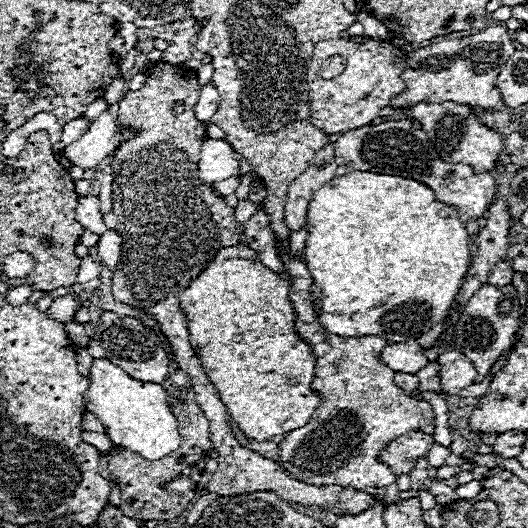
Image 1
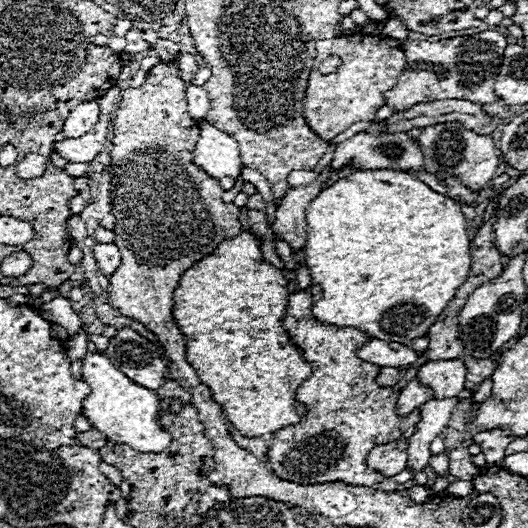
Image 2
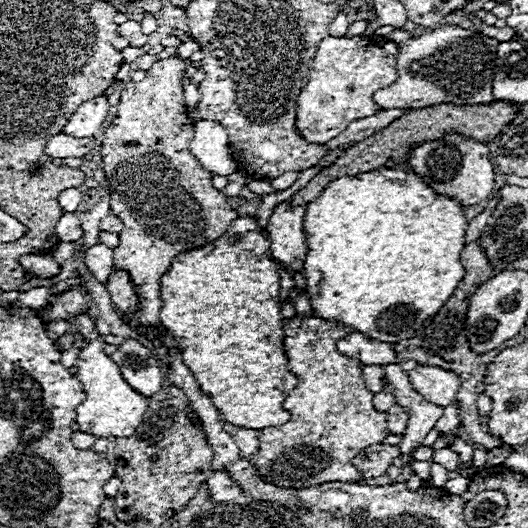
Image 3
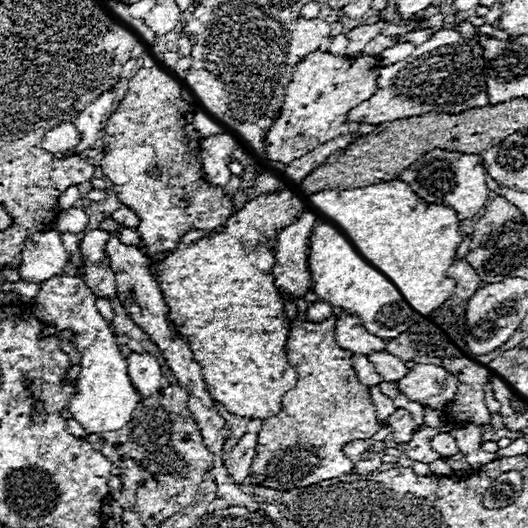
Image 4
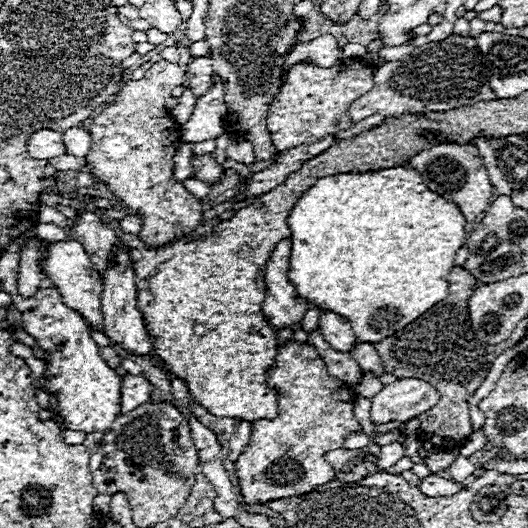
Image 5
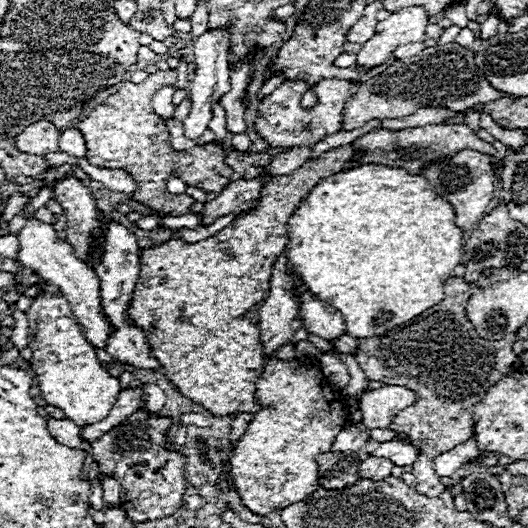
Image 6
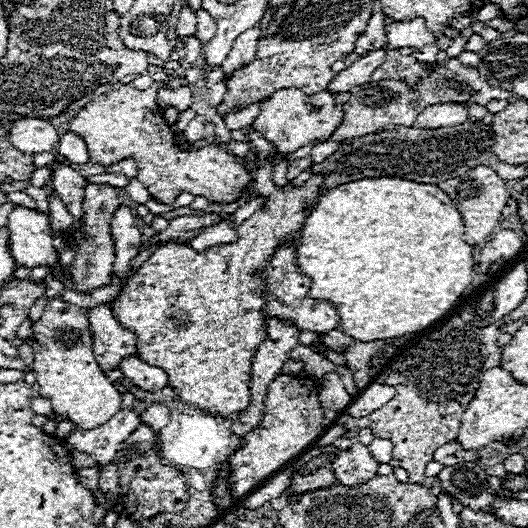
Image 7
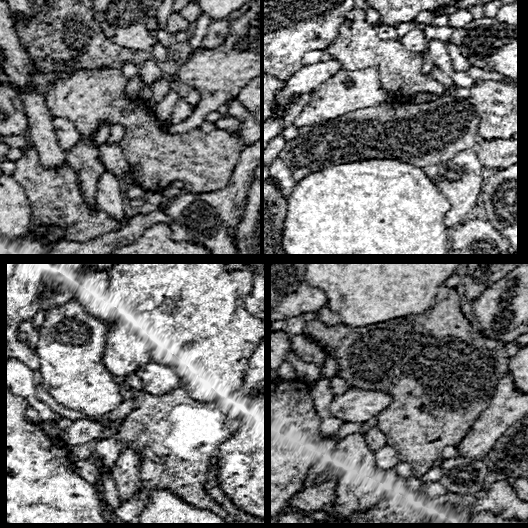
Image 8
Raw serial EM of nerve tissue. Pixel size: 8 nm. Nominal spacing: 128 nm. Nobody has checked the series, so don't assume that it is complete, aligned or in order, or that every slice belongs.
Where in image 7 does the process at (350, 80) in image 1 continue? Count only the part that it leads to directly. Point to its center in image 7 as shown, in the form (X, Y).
(287, 119)

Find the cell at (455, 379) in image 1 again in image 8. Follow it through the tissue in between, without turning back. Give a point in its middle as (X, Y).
(357, 406)

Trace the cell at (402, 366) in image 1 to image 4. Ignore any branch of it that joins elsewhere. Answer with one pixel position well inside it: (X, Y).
(350, 335)

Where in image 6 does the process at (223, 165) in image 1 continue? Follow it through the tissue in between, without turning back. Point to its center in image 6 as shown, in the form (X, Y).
(210, 52)

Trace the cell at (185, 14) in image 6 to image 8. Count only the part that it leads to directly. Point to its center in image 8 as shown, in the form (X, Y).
(177, 22)

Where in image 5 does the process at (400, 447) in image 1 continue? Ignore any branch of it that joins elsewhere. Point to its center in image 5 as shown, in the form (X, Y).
(350, 465)

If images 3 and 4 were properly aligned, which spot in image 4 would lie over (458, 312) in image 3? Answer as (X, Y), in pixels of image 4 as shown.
(454, 317)

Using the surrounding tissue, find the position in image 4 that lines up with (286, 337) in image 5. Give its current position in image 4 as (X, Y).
(293, 329)

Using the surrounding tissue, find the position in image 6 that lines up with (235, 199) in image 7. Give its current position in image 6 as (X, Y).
(229, 193)

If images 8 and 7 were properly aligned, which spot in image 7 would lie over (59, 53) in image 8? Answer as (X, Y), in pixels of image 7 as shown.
(70, 69)

